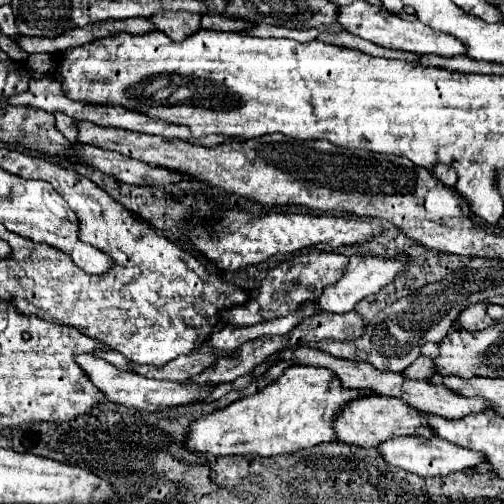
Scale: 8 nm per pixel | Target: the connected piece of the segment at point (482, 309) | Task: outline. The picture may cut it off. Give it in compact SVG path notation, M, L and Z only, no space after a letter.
M484 300L464 308L460 316L454 320L454 324L460 324L460 330L466 330L466 332L478 332L478 330L486 330L488 326L496 326L498 322L488 316L488 306L490 304L486 304Z

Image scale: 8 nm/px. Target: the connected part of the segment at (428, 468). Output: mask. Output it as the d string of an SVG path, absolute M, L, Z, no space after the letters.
M400 436L400 438L390 438L382 444L376 446L382 458L386 460L388 466L402 468L406 472L418 474L418 476L448 476L452 472L472 468L482 462L482 456L478 452L470 452L466 448L458 448L450 444L448 440L438 440L438 438L422 438L422 436Z

